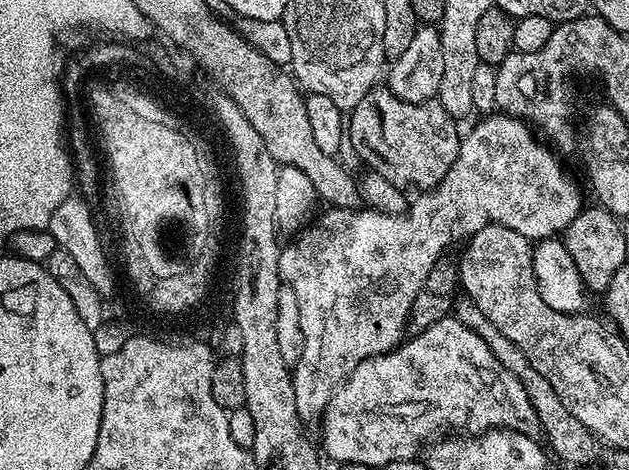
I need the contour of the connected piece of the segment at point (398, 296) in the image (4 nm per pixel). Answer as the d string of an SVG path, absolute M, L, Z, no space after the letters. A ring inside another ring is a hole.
M502 111L492 112L482 119L484 121L477 122L468 133L462 134L453 167L449 167L438 185L420 192L419 198L408 204L407 212L385 213L370 207L331 207L280 248L279 276L286 288L297 295L301 332L305 335L305 351L301 351L301 359L297 359L291 375L293 391L297 395L297 411L304 423L318 422L322 418L335 388L351 374L357 363L390 353L400 344L407 319L411 316L413 299L417 299L423 289L425 275L433 271L455 237L476 233L486 225L498 224L517 231L517 235L525 235L532 243L538 243L544 238L562 234L584 209L585 201L574 179L563 170L556 150L540 140L528 122L519 117L509 117Z

